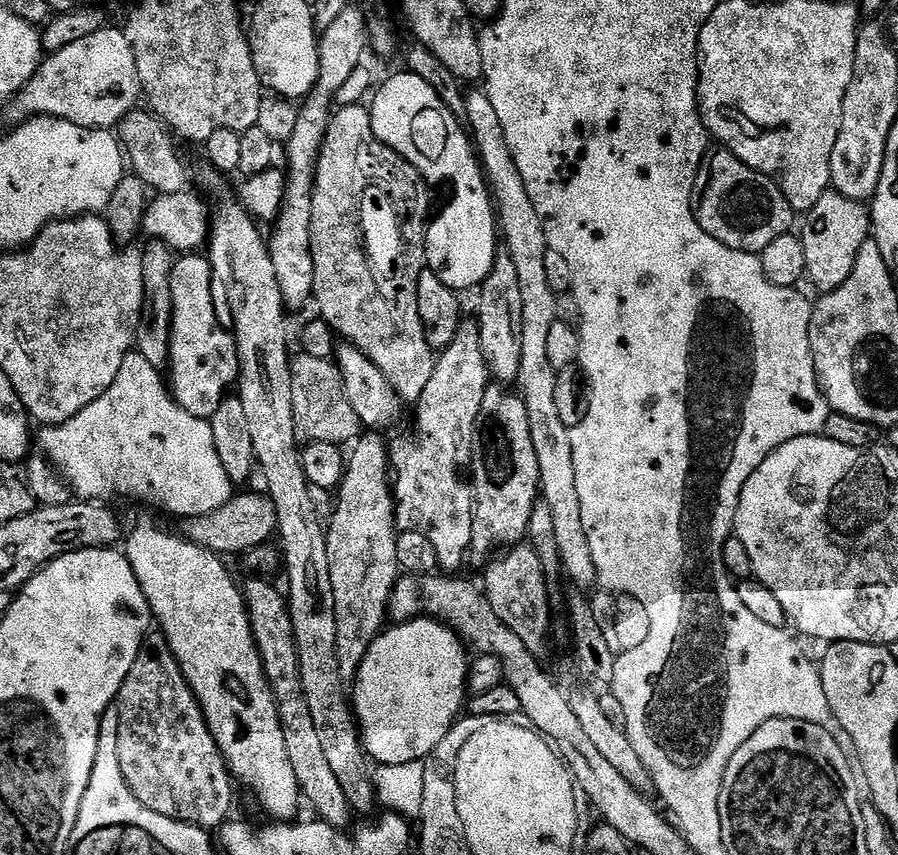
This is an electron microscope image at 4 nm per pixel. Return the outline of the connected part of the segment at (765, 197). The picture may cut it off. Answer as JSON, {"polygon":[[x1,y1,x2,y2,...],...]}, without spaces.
{"polygon":[[716,146,700,163,694,193,696,221,718,242,739,252,762,253,774,238,793,231,794,213,780,187,768,176,746,166,734,153]]}

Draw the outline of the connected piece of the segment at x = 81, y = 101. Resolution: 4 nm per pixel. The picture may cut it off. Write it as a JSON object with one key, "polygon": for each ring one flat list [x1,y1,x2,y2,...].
{"polygon":[[106,26,79,42,41,59,40,68,7,105,12,122,33,116,53,116,83,128,112,130,141,103,140,79,134,50,119,27]]}

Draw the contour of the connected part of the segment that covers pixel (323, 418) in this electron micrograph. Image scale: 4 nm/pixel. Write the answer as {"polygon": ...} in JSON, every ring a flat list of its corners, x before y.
{"polygon":[[303,354,297,356,292,360,292,401,294,426,298,429,299,439,308,444,330,442,351,445,361,435,362,425,358,414,354,414,354,406,350,406,350,398,346,398,339,368,332,360,310,358]]}

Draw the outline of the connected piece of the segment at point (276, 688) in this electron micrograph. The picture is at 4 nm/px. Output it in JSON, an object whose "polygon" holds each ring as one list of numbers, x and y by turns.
{"polygon":[[248,578,242,584,244,604,248,608,248,618,254,642,258,646,258,654,262,658,262,670,266,670,266,678,270,682,270,690,274,694,274,702,278,706,278,722,282,722,282,738,286,742,286,755,290,757,290,767,294,769,294,778,298,778,300,794,305,805,316,811,315,815,331,828,347,829,348,823,354,820,350,802,346,802,346,794,334,769,328,765,320,745,314,721,310,714,310,706,306,706,306,694,302,690,302,678,298,666,298,650,294,642,294,626,290,622,288,602,283,591,280,592,264,578]]}

